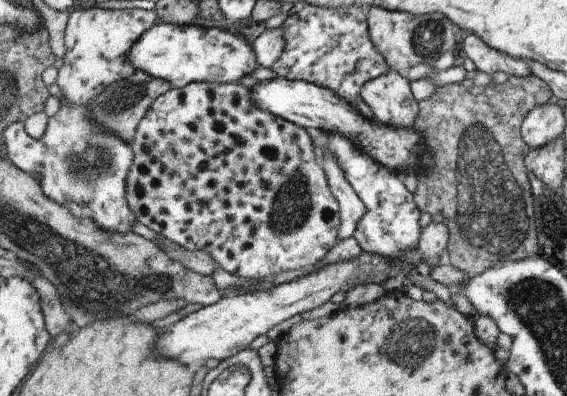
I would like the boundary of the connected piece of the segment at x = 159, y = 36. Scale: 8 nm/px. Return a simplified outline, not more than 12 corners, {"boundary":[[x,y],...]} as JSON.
{"boundary":[[158,23],[130,53],[138,71],[232,83],[260,65],[242,35]]}

